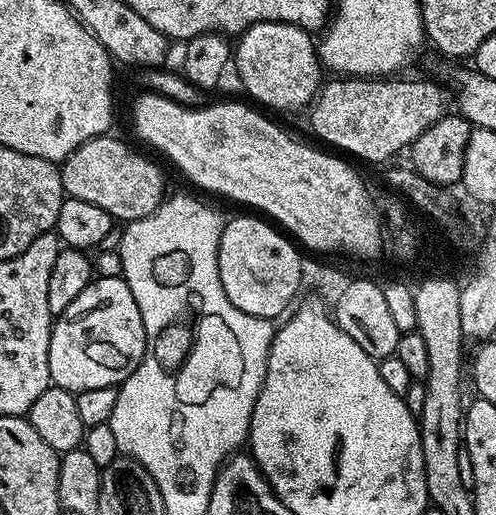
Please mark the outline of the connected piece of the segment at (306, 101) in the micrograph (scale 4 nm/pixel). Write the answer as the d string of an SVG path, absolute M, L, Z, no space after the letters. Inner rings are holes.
M287 22L252 24L243 34L237 35L232 66L238 69L238 78L243 88L255 98L253 101L259 107L271 106L274 110L309 107L324 81L324 67L318 61L318 48L311 31Z

